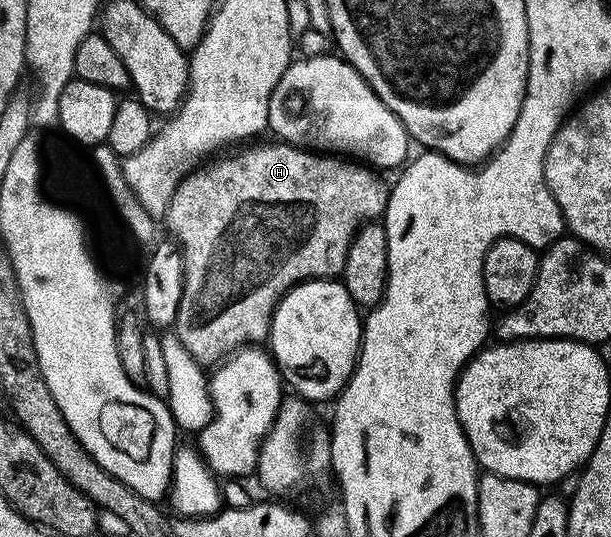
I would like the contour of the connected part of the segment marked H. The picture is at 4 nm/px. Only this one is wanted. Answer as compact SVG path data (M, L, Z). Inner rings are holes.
M289 143L274 144L278 145L254 145L251 149L242 149L239 153L232 154L231 157L222 157L219 161L196 170L195 173L187 172L175 186L170 206L166 208L164 224L170 228L169 236L181 249L184 263L184 291L180 295L180 307L172 332L179 337L180 343L187 348L192 359L202 367L217 366L238 349L254 347L265 342L270 335L270 320L274 309L278 306L278 300L301 281L337 278L344 267L344 259L348 259L348 247L357 235L358 229L367 221L379 220L386 212L390 189L378 178L381 176L373 168L354 159L343 159L338 155L323 155L306 147L295 147Z

